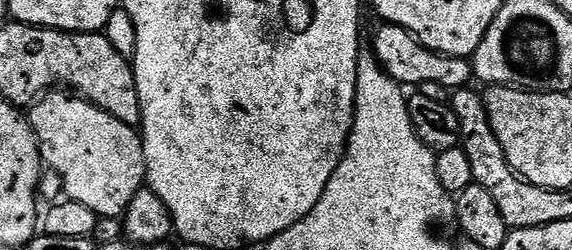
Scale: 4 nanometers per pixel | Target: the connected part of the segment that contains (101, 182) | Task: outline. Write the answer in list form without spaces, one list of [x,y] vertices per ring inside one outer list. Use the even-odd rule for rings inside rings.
[[[51,91],[42,99],[35,102],[29,109],[29,120],[31,122],[31,129],[35,132],[35,138],[39,144],[39,156],[42,164],[47,165],[56,173],[57,176],[63,180],[63,189],[70,200],[81,203],[85,207],[89,207],[89,211],[95,213],[96,218],[101,217],[117,217],[122,218],[123,214],[127,212],[129,203],[133,203],[133,195],[137,195],[137,191],[144,188],[145,178],[147,176],[147,164],[143,158],[143,138],[132,126],[121,123],[121,119],[113,119],[113,115],[109,115],[105,111],[101,111],[92,101],[86,101],[83,97],[76,95],[71,91]]]

